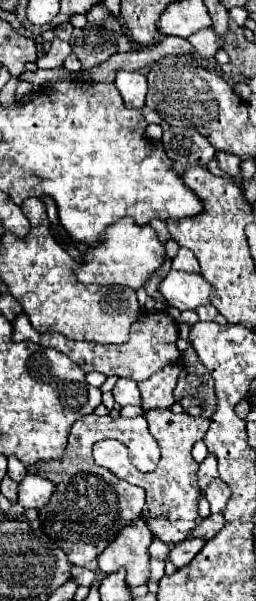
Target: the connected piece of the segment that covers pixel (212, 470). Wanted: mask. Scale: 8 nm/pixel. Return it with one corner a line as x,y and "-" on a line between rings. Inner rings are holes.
208,455
204,459
204,463
200,463
200,471
198,471
198,485
200,485
200,491
204,493
206,485
210,479
218,479
218,463
216,463
216,457
214,455

